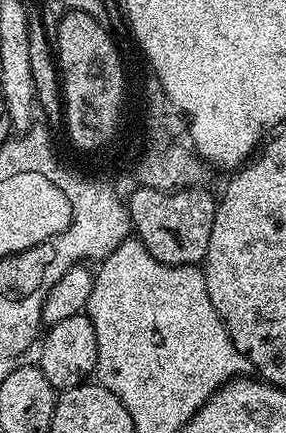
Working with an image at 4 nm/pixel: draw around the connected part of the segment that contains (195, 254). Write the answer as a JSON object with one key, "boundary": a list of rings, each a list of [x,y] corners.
{"boundary":[[[139,186],[128,195],[128,210],[133,234],[145,245],[148,253],[169,267],[192,267],[201,264],[206,257],[208,237],[212,233],[212,221],[216,206],[215,196],[210,196],[202,187],[188,187],[180,191],[156,191]]]}

